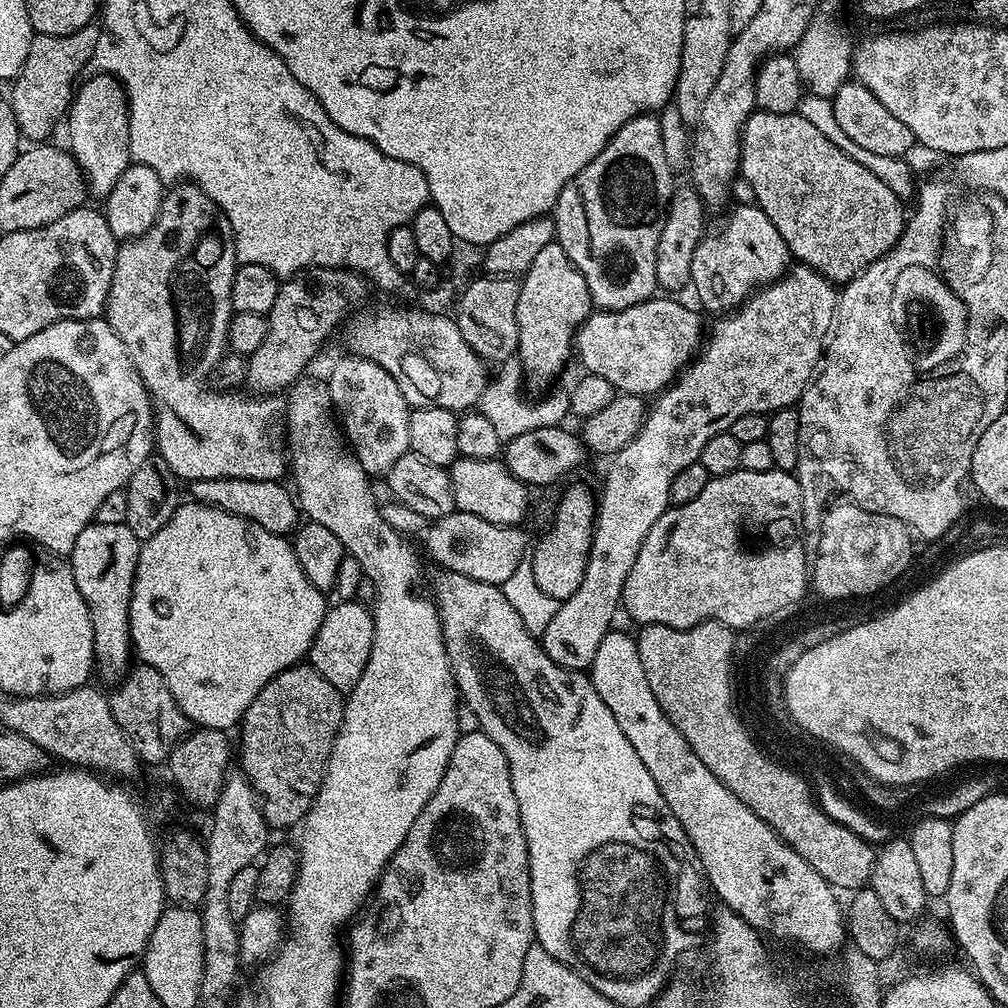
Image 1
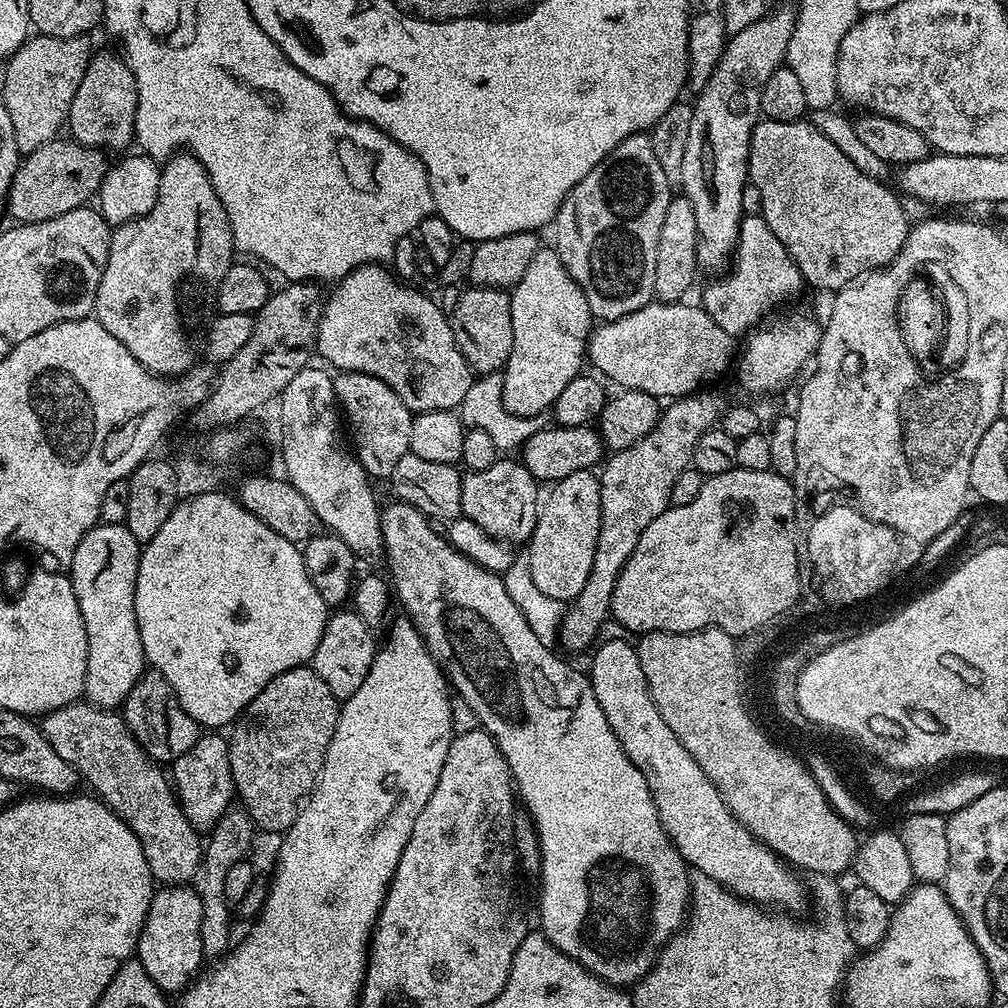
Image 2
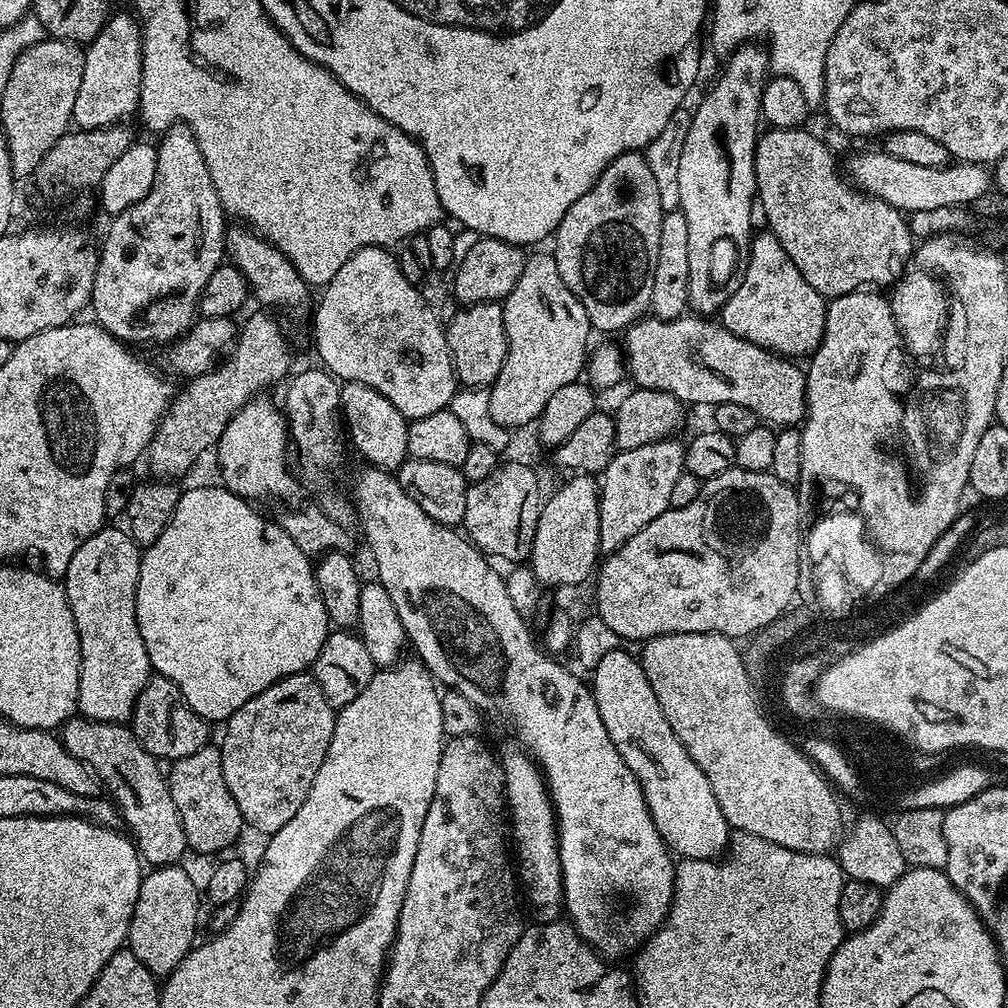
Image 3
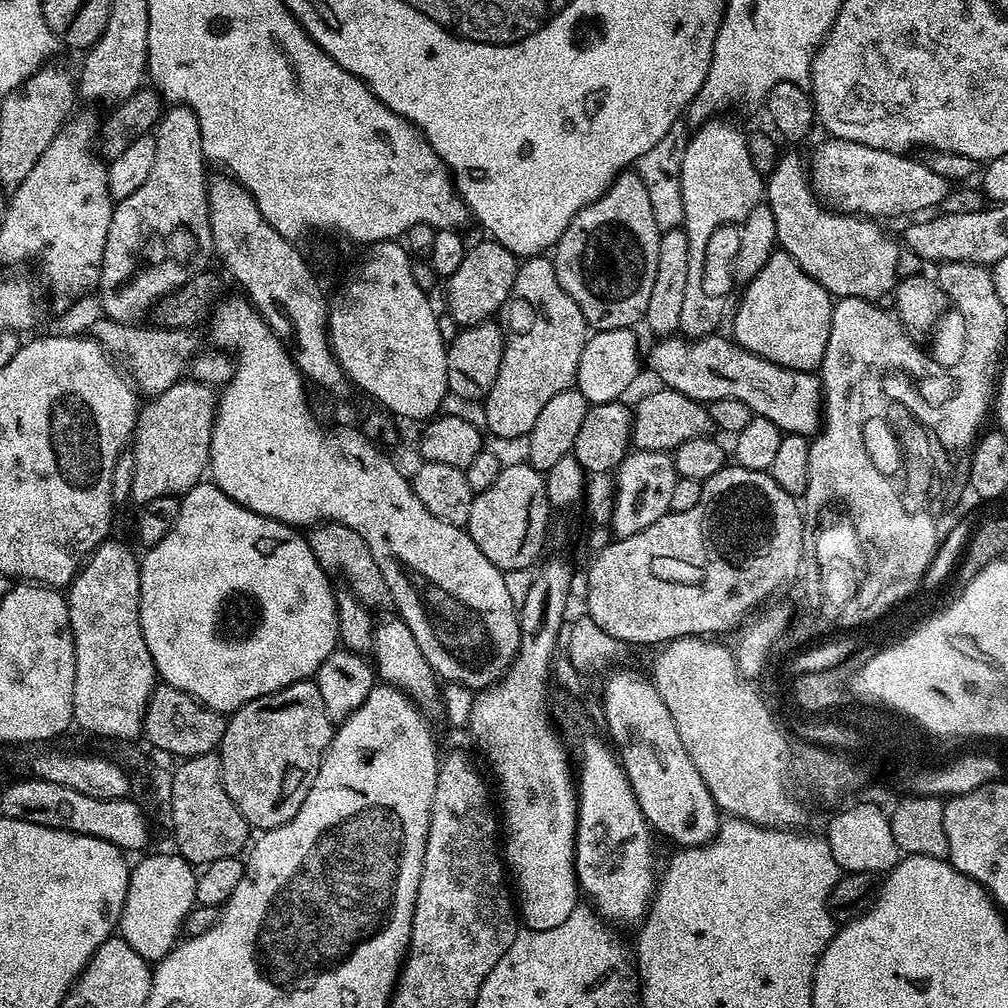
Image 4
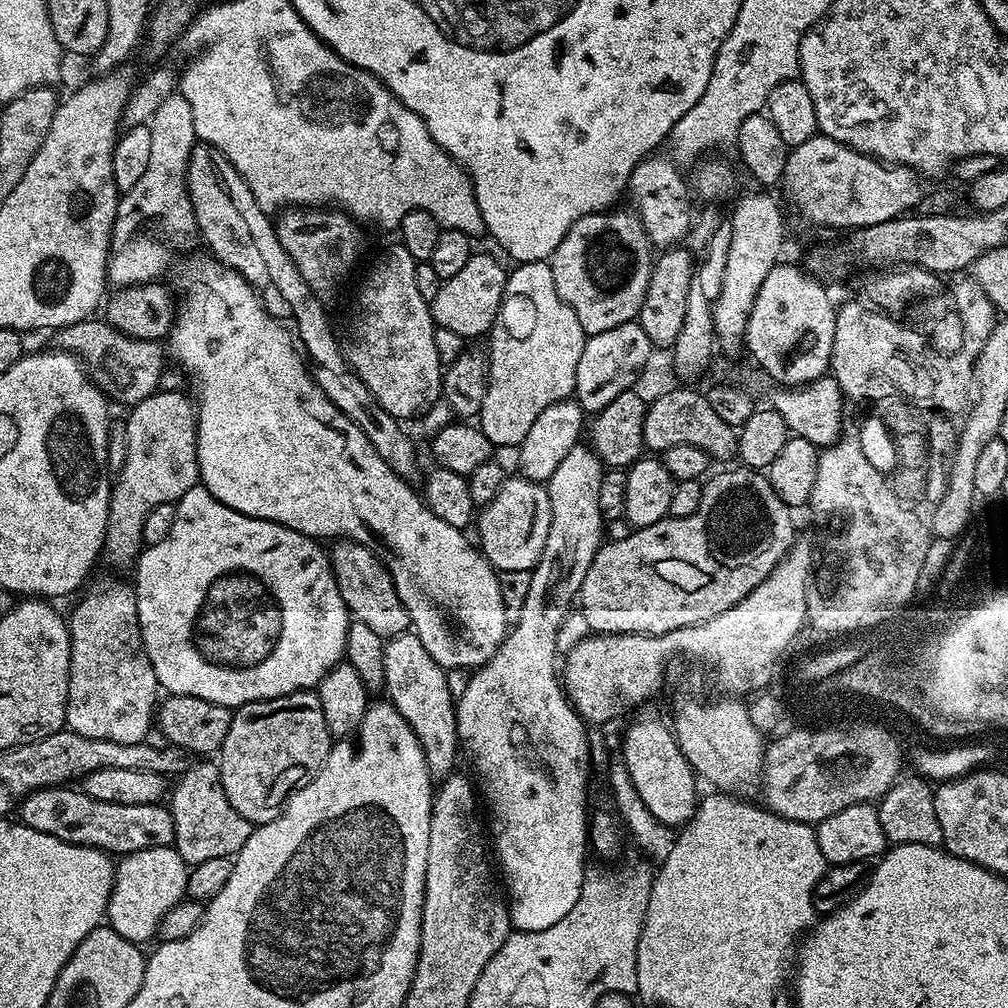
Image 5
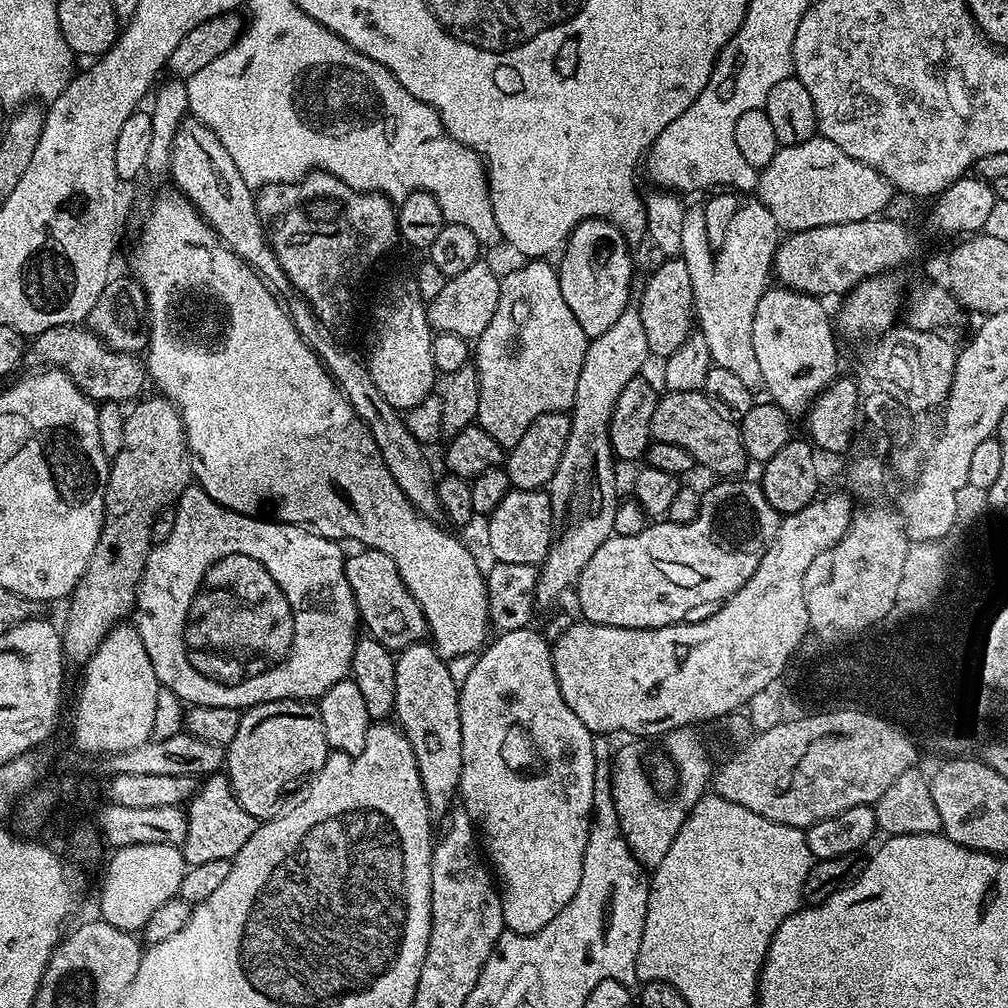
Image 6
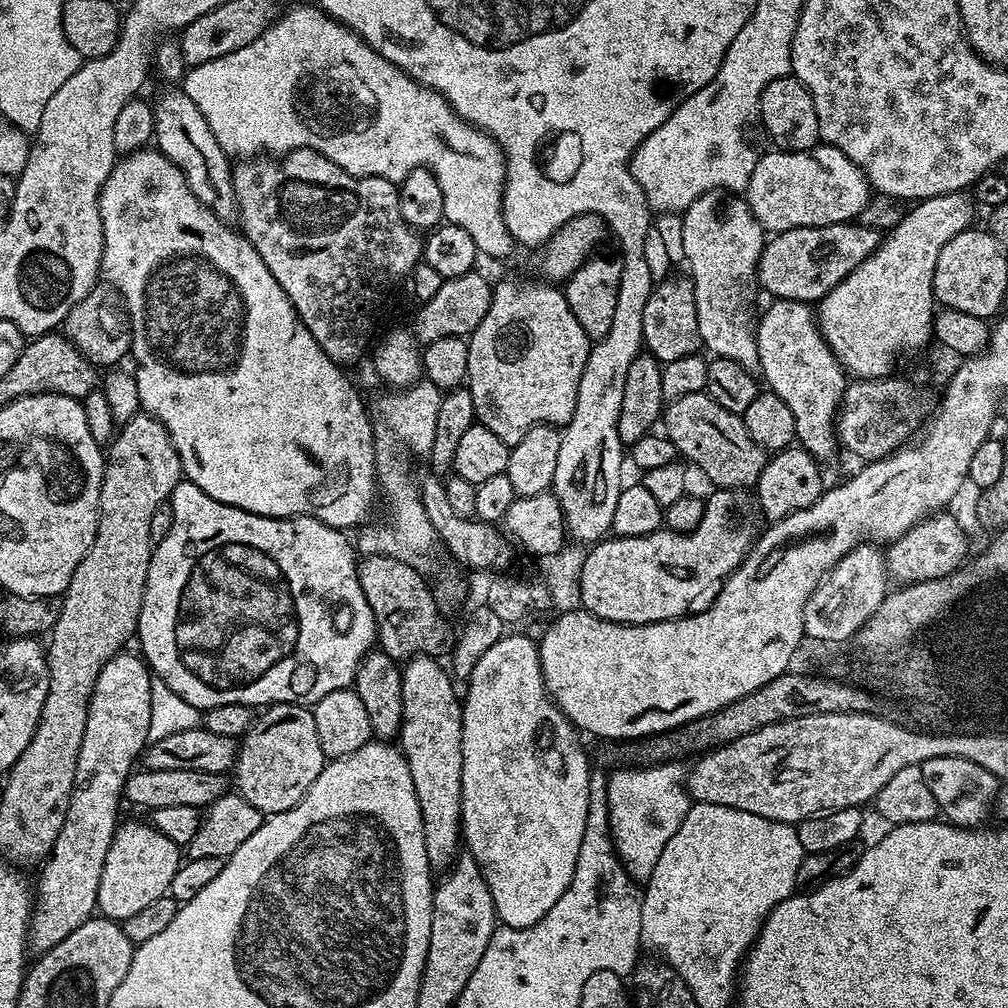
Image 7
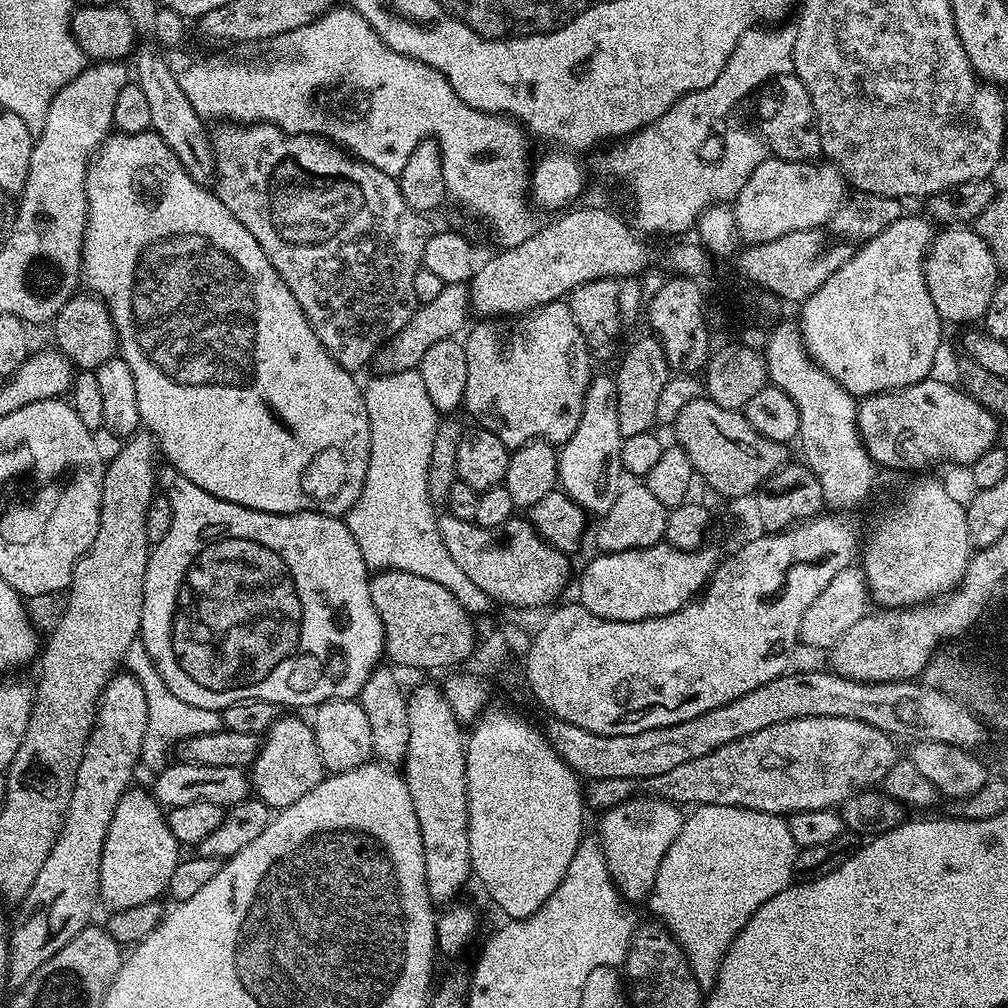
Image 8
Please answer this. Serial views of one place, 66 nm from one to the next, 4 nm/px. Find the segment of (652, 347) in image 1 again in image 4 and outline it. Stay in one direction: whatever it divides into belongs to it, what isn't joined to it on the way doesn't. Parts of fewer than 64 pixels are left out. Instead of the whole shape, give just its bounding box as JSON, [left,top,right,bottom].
[646,334,824,437]

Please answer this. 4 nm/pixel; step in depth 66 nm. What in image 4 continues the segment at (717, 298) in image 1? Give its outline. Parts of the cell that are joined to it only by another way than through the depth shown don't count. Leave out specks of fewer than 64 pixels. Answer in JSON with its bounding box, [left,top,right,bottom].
[732,250,834,372]

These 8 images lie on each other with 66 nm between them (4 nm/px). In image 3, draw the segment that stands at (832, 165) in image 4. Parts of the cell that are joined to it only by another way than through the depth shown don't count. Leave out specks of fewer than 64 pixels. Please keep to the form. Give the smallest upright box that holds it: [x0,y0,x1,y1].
[847,150,990,214]

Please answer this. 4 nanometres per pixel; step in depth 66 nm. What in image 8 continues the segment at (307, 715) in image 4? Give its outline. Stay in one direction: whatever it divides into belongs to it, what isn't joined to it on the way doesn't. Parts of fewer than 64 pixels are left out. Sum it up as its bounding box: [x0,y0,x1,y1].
[250,714,326,810]

